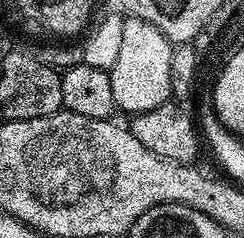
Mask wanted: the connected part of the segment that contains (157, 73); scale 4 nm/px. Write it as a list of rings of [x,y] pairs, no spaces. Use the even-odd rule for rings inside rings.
[[[132,17],[125,19],[123,25],[123,42],[119,45],[119,57],[109,70],[111,77],[111,93],[115,93],[115,101],[120,110],[129,111],[130,116],[142,115],[145,111],[155,109],[159,105],[170,102],[171,89],[171,57],[174,44],[155,25],[142,19]]]

